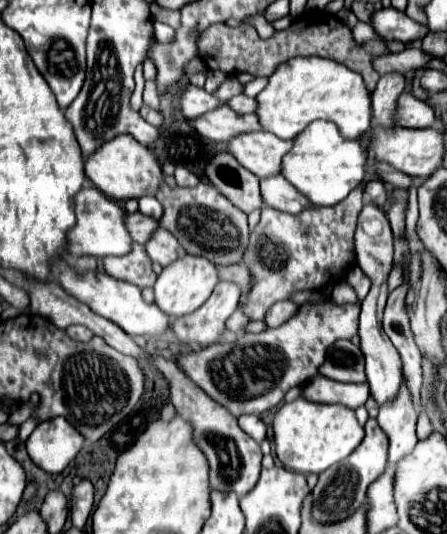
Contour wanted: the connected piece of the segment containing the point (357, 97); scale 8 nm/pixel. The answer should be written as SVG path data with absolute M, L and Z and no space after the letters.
M294 57L282 63L270 77L268 87L256 97L260 125L280 139L296 139L300 129L306 129L316 119L326 119L338 125L348 139L360 141L370 131L372 101L362 77L348 67L320 57Z

